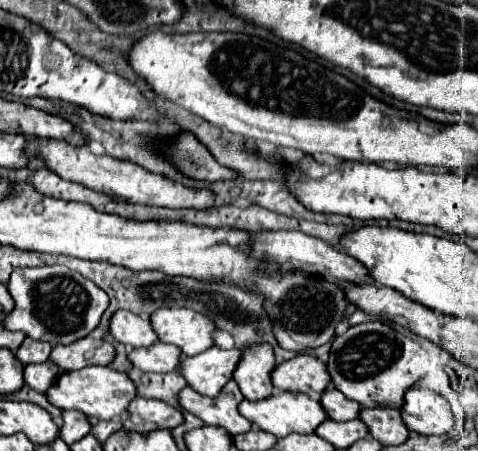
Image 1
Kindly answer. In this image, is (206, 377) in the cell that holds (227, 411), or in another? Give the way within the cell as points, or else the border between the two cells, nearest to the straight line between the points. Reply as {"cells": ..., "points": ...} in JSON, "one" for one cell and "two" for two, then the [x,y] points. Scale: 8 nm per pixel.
{"cells":"two","points":[[188,385],[193,390],[214,398],[225,387],[225,384],[233,379]]}

